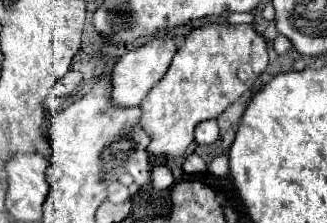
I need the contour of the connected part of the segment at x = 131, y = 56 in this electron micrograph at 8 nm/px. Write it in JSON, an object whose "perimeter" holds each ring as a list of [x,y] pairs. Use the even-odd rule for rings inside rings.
{"perimeter":[[[171,35],[165,37],[153,37],[149,43],[131,49],[127,55],[123,55],[115,67],[113,67],[113,105],[119,107],[133,107],[139,105],[147,93],[155,87],[157,81],[163,79],[163,73],[167,73],[173,55],[177,53],[177,43]]]}

